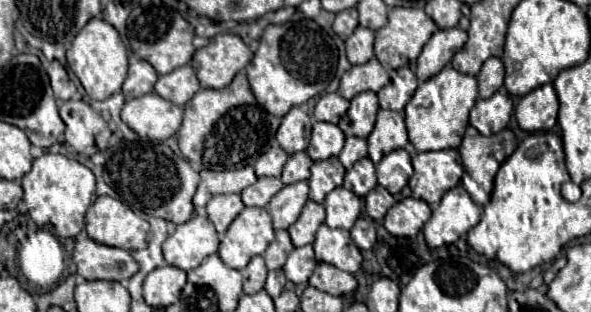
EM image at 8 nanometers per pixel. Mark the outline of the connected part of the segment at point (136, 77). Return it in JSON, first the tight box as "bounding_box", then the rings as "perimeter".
{"bounding_box":[122,59,158,99],"perimeter":[[[132,59],[126,81],[122,85],[122,93],[124,97],[130,97],[130,99],[146,95],[152,91],[156,79],[158,79],[158,73],[150,63],[146,63],[144,59]]]}

